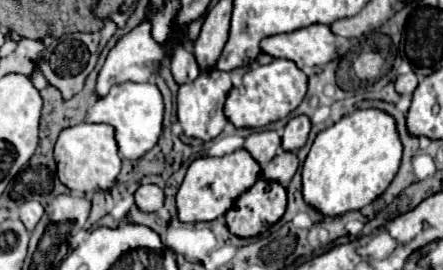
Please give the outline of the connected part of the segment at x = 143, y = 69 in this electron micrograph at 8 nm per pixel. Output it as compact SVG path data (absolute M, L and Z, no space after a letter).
M141 22L139 28L135 28L127 36L123 36L117 42L117 46L109 52L105 64L99 72L99 78L97 78L97 94L105 96L111 86L121 84L121 82L147 82L149 76L155 74L159 62L163 62L163 60L169 60L169 50L159 46L149 34L149 24Z

